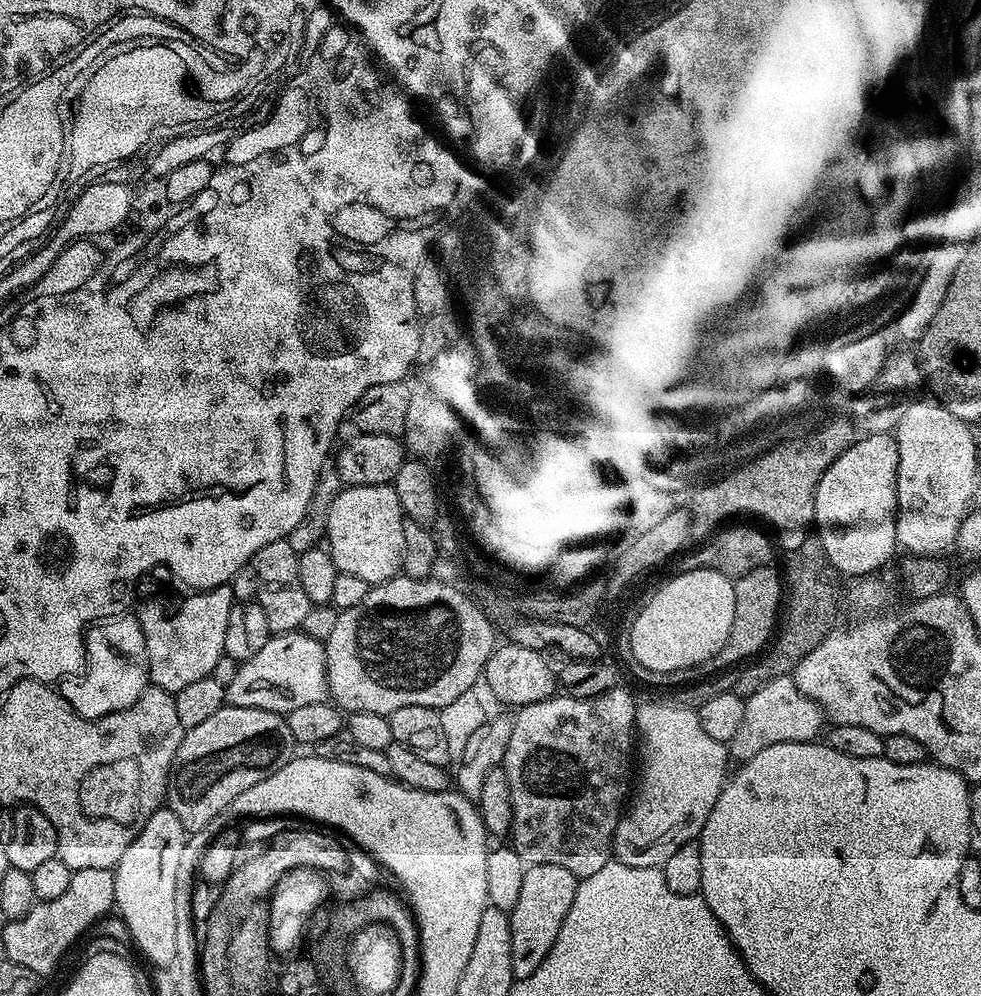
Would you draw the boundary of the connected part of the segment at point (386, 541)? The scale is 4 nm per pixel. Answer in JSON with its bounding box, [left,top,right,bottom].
[326,484,406,586]

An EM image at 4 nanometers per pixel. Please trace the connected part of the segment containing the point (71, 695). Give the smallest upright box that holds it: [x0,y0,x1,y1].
[60,614,149,720]

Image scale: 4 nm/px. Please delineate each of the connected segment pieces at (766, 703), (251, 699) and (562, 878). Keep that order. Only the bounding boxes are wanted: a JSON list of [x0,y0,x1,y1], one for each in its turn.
[[730,675,825,762],[224,630,328,714],[509,864,578,980]]

